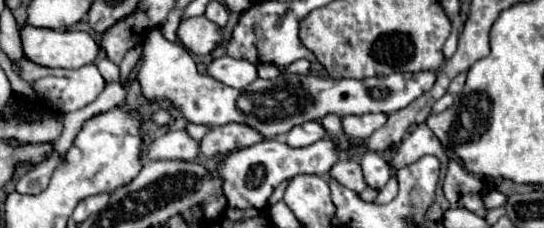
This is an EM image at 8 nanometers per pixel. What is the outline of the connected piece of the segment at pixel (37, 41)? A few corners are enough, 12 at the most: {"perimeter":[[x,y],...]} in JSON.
{"perimeter":[[23,27],[23,57],[43,67],[77,69],[99,45],[83,31]]}

